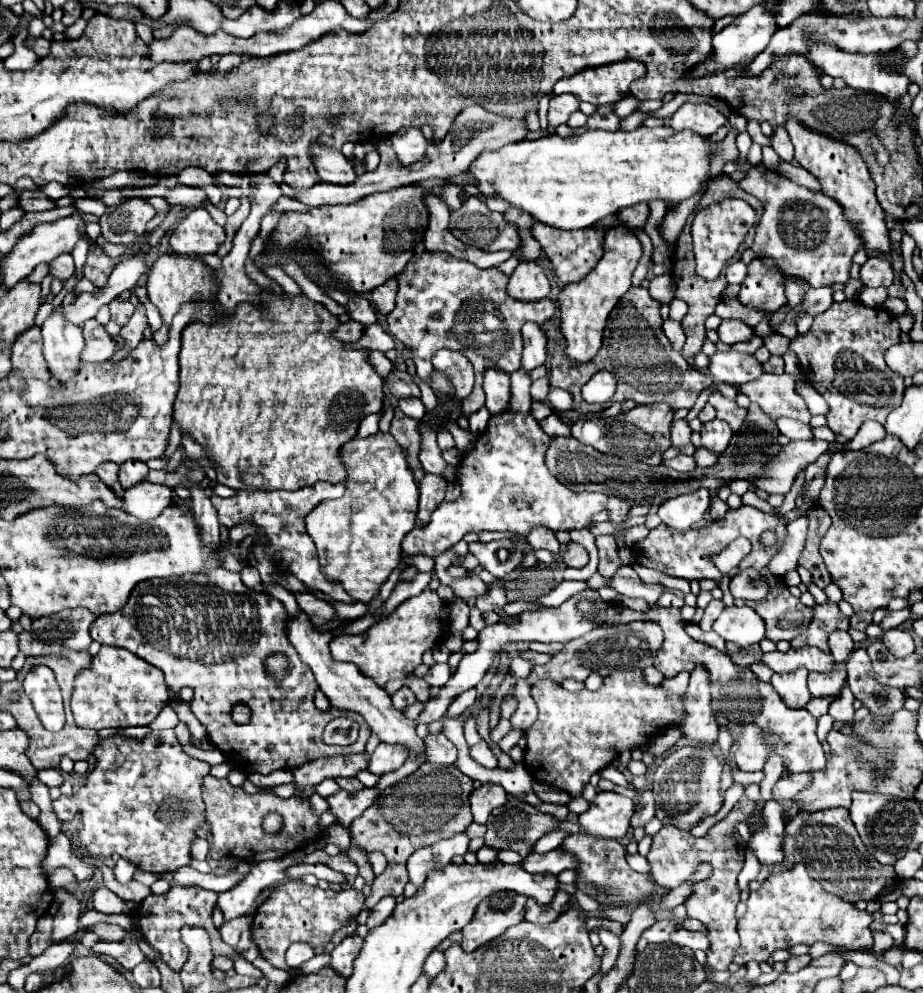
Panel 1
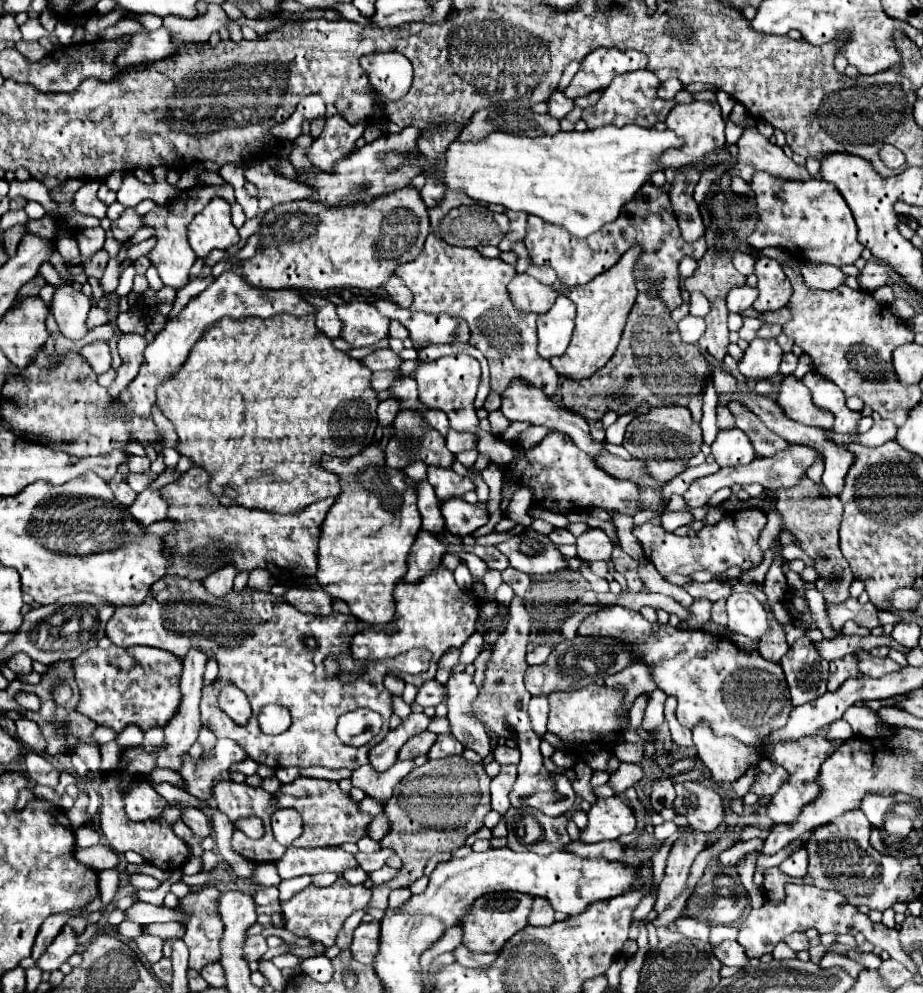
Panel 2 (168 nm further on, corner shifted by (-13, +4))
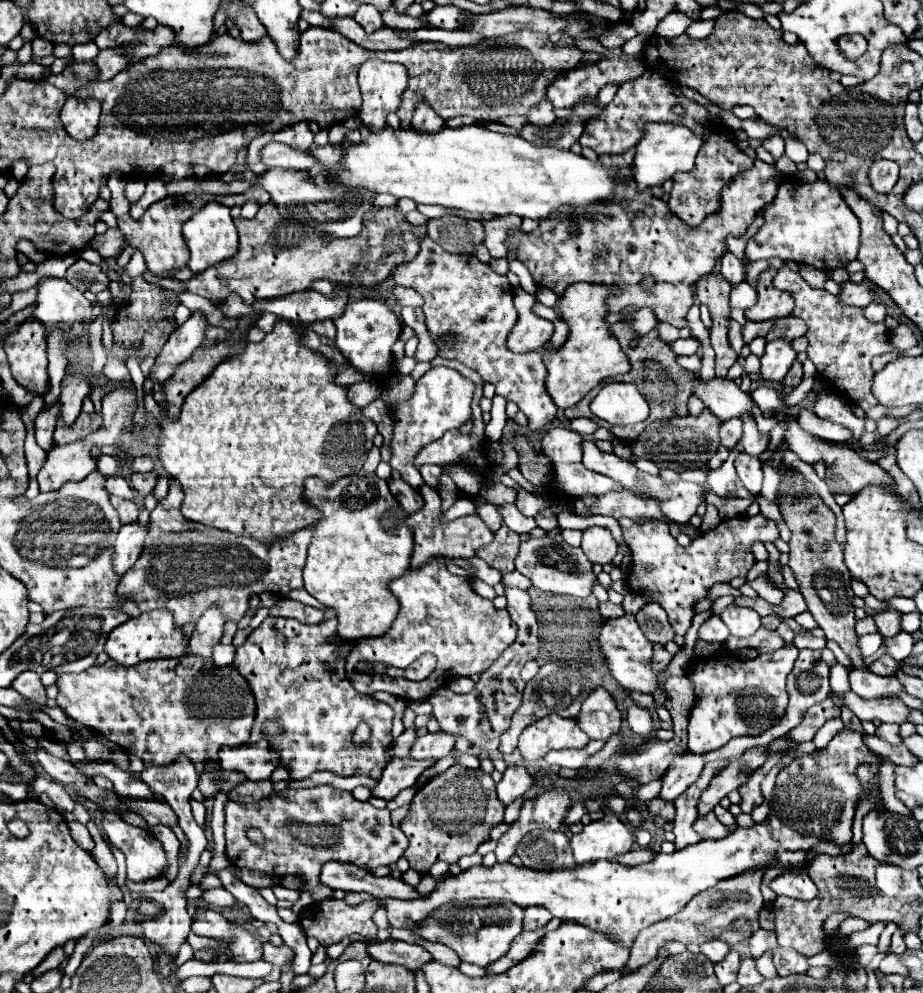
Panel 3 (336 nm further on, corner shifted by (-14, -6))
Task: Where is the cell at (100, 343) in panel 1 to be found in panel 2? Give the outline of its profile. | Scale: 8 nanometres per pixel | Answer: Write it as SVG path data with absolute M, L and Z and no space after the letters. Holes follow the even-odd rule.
M93 342L85 348L81 348L79 354L85 358L85 362L91 366L93 374L97 374L97 376L111 368L111 352L109 352L107 342Z

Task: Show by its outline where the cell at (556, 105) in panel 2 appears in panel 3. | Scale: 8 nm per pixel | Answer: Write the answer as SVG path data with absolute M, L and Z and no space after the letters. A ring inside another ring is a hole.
M548 100L536 104L530 112L528 112L528 122L534 124L534 126L548 126L552 124L552 120L556 120L556 114L554 114L554 106L548 104Z

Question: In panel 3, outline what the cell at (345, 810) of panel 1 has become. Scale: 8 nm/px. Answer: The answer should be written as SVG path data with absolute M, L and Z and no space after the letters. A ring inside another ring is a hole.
M410 756L406 758L394 758L388 762L384 768L378 784L372 788L372 796L392 800L400 790L414 786L418 776L430 768L436 760L412 760Z

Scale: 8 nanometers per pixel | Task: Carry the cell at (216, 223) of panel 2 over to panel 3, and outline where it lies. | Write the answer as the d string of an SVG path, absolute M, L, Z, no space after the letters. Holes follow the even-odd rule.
M210 202L208 206L204 206L200 212L196 212L182 228L184 232L184 240L190 248L190 260L188 260L188 268L192 268L194 272L202 272L218 262L224 262L228 258L232 258L238 252L238 230L234 226L234 220L230 216L230 208L218 202Z

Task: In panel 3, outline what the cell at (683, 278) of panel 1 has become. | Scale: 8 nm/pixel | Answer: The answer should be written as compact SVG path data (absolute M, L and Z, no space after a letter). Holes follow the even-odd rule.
M712 272L704 278L700 278L694 286L696 298L710 308L712 314L712 328L710 328L710 344L716 352L716 376L724 378L728 374L728 368L736 362L738 354L732 350L728 342L728 324L730 324L730 306L728 296L732 292L734 284L728 284L724 276L718 272Z

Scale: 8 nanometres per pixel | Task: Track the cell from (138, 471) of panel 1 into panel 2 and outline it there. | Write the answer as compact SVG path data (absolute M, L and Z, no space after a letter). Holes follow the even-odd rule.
M131 456L129 462L127 462L127 466L129 466L131 472L143 472L143 474L147 474L149 466L151 466L151 460L147 456Z

